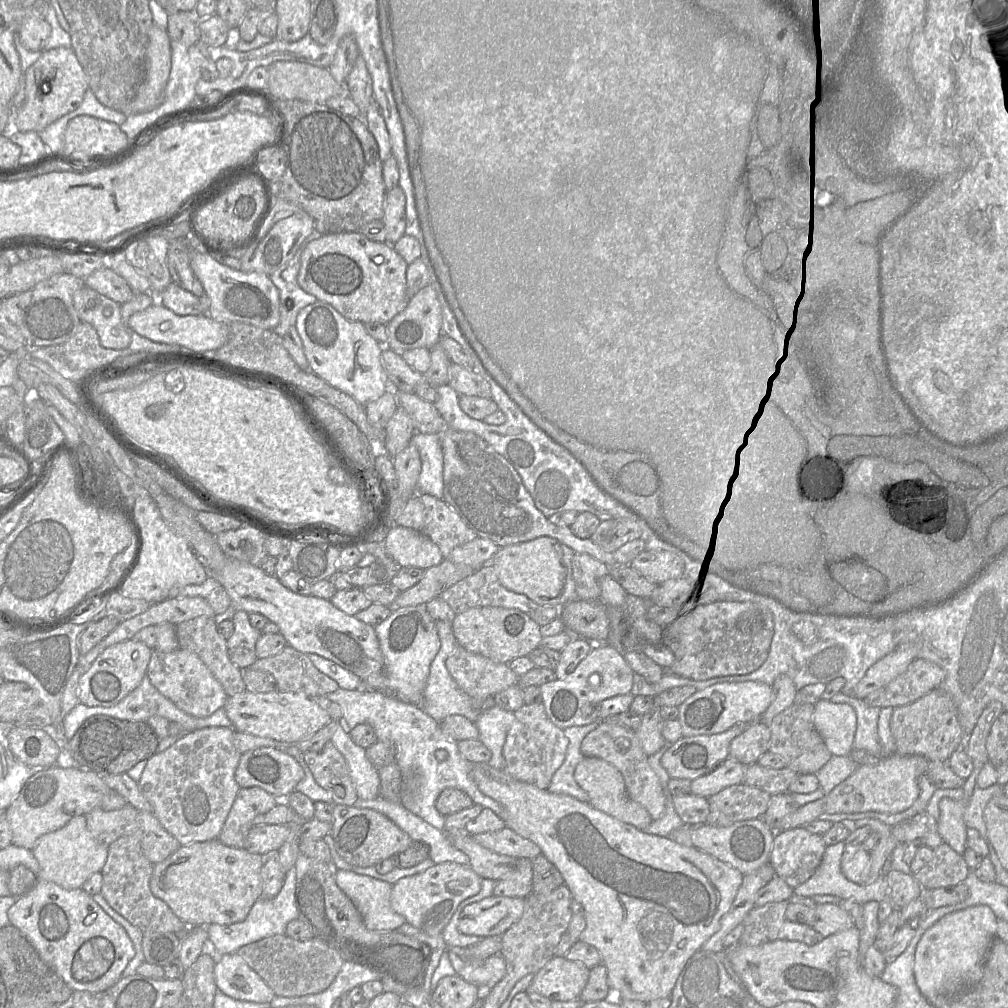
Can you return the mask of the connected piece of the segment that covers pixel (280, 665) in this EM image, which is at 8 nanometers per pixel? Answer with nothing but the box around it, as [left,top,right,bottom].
[249,645,339,697]

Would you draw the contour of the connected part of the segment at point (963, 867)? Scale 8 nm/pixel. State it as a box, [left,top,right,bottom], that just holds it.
[914,842,969,889]

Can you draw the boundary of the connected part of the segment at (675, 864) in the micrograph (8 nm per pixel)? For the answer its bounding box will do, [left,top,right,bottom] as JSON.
[471,763,743,1004]

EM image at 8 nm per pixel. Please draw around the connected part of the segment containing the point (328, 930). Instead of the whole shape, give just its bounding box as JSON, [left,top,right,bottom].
[294,840,431,996]

